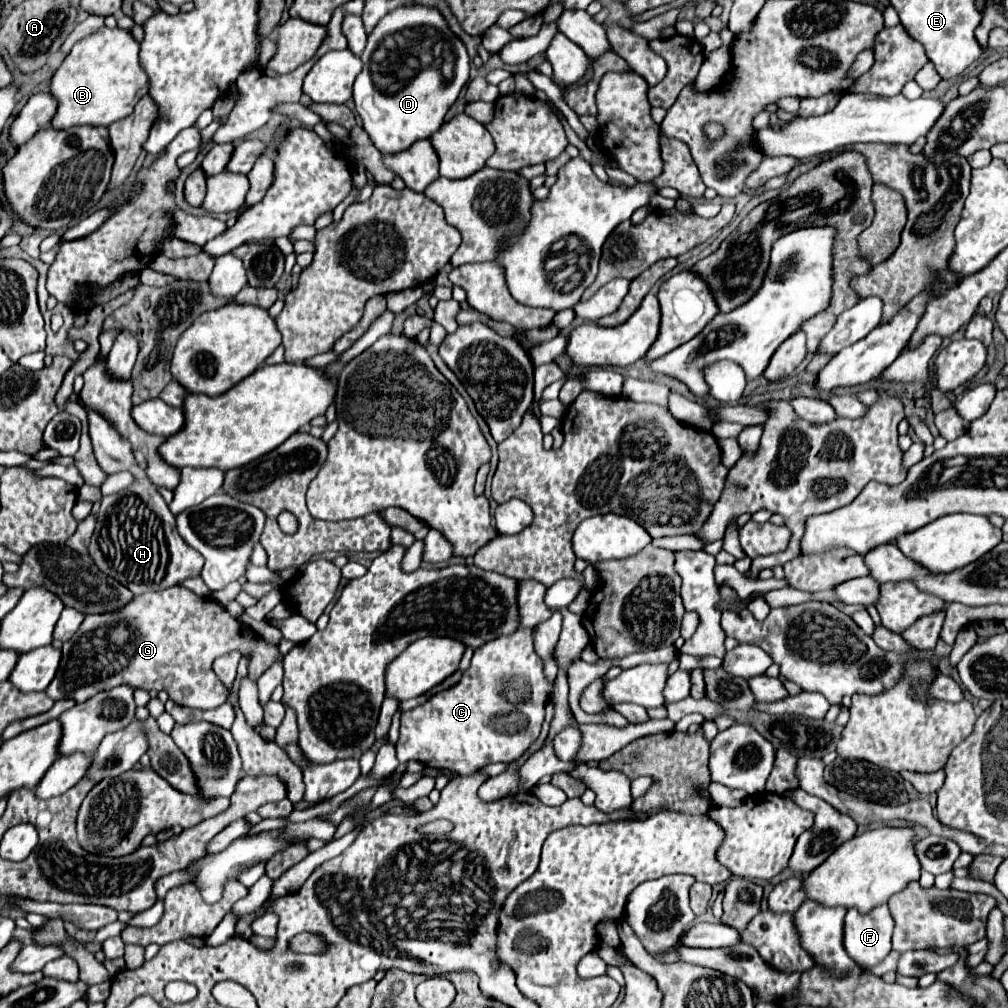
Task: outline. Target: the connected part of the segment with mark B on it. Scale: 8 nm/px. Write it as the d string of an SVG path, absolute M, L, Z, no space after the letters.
M103 27L91 37L75 43L61 67L51 77L51 95L57 101L57 111L51 121L53 129L69 129L73 125L103 125L133 113L135 103L149 89L147 75L139 65L139 43L123 29Z

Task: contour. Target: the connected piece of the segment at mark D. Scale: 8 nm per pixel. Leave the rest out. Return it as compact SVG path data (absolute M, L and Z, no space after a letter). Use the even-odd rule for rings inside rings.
M419 3L387 13L371 31L361 61L363 69L353 85L353 99L365 131L381 153L401 151L417 139L431 137L469 81L471 69L465 43L451 31L441 11ZM419 61L455 61L453 75L445 77L433 63L421 67Z

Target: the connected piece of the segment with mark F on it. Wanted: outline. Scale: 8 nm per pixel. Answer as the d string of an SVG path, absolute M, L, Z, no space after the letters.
M879 905L879 909L869 915L857 913L857 909L849 909L845 915L845 935L843 945L847 955L861 967L879 965L891 951L891 933L893 933L893 917L887 905Z

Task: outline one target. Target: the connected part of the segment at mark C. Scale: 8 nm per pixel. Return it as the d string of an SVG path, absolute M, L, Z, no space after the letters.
M527 627L517 629L511 637L499 637L479 649L475 649L471 667L463 673L461 681L437 695L433 695L427 703L407 711L401 715L401 729L399 729L399 741L397 741L397 759L399 763L407 763L409 759L419 759L423 765L433 769L451 769L461 775L473 775L487 763L509 763L517 757L521 757L529 745L539 737L543 717L545 717L545 705L547 691L551 685L547 685L547 679L543 675L543 661L533 649L533 631Z

